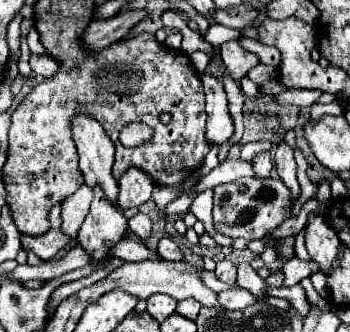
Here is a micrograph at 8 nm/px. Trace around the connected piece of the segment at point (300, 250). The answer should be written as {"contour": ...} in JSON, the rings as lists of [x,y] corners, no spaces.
{"contour":[[[302,229],[296,236],[295,236],[295,254],[297,257],[304,261],[310,261],[311,258],[307,252],[306,246],[305,246],[305,232],[304,229]]]}

